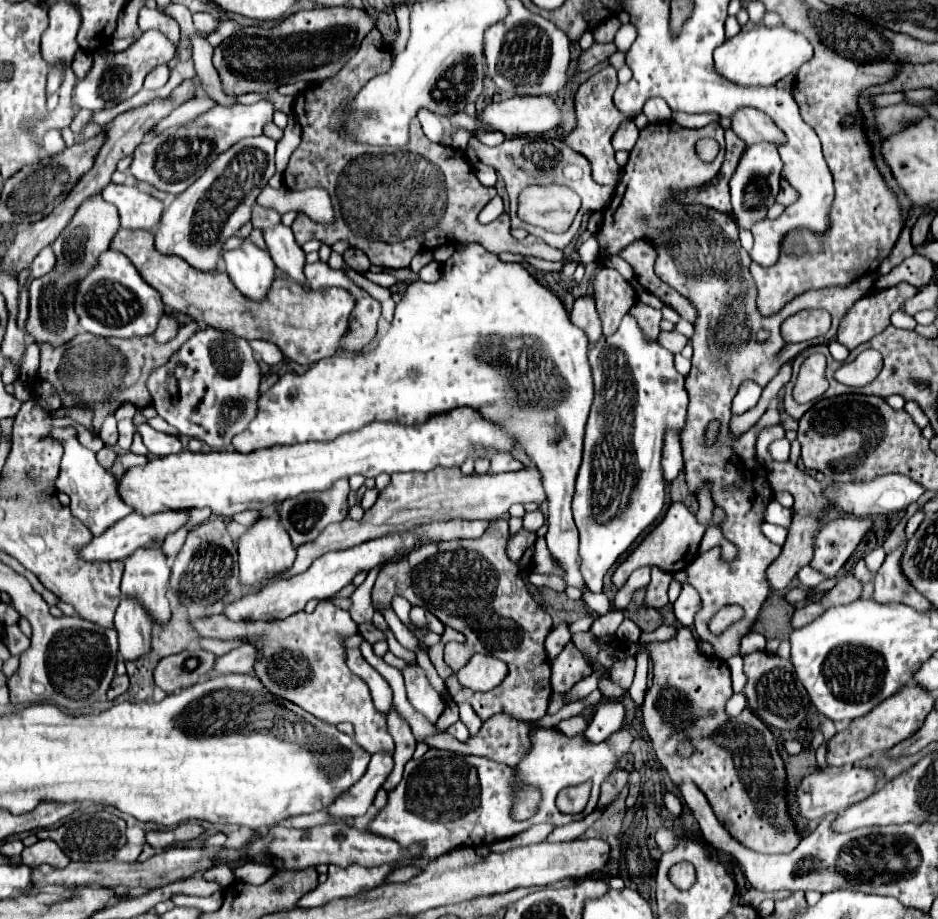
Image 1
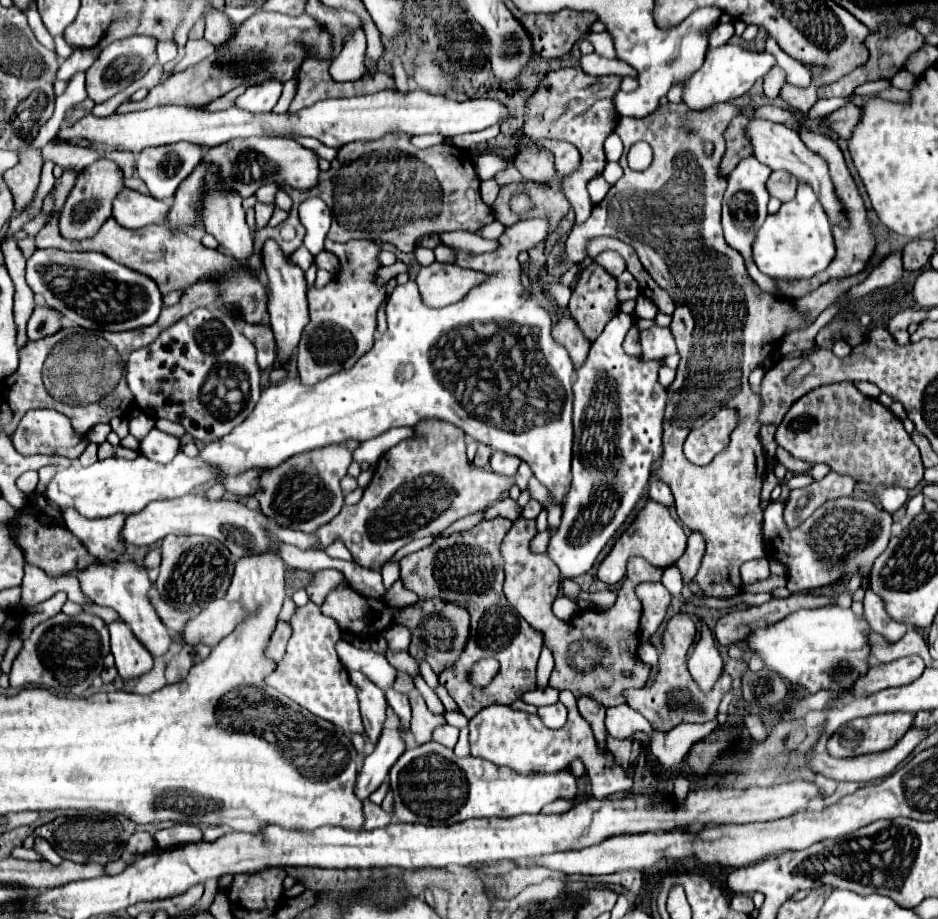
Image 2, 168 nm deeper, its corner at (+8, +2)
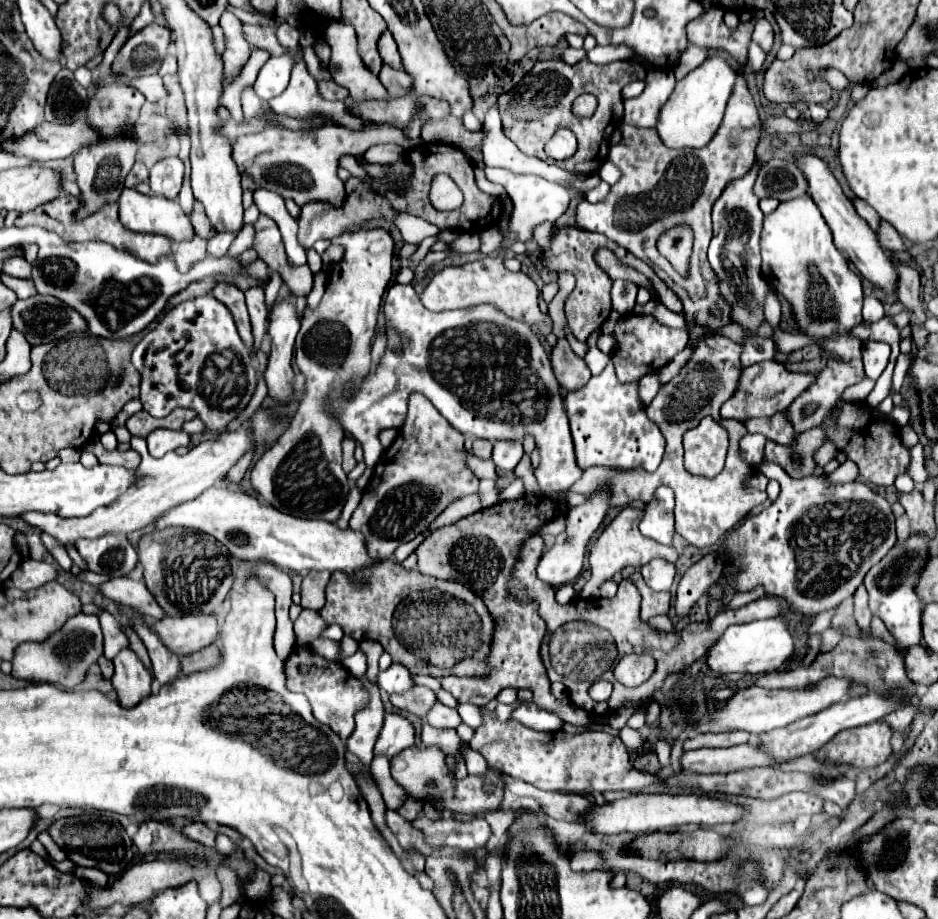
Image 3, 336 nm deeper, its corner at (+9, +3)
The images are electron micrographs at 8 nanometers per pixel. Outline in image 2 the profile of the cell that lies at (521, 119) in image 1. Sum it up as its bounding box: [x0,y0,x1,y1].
[57,89,509,153]

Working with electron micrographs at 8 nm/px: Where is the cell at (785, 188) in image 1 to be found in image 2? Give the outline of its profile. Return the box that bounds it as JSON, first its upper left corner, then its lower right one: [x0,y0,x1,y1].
[767,171,797,201]

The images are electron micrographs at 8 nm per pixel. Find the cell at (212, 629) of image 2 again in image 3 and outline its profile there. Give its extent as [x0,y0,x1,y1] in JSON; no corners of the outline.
[152,614,218,656]

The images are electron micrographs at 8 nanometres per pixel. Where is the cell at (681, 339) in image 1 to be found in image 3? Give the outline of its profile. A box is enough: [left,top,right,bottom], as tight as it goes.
[612,314,688,384]

